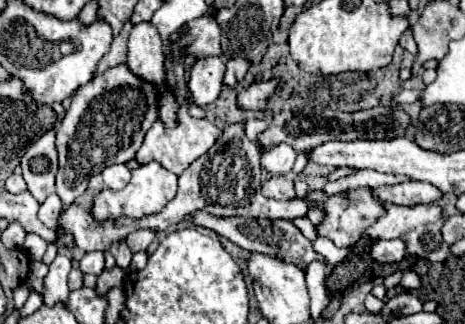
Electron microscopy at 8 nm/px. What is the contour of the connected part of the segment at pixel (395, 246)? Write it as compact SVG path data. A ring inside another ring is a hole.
M378 239L372 243L372 249L370 249L370 257L376 261L376 263L396 263L400 259L404 259L406 255L406 245L402 239Z

